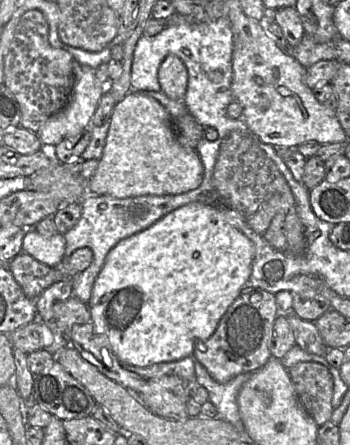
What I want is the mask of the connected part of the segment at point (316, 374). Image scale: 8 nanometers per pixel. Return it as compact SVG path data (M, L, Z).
M298 362L289 368L296 395L318 427L331 421L333 377L317 362Z

